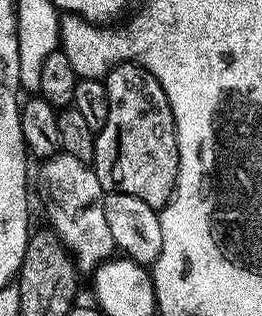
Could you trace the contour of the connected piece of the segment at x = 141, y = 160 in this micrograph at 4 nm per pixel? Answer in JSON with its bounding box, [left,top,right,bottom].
[91,62,178,212]

